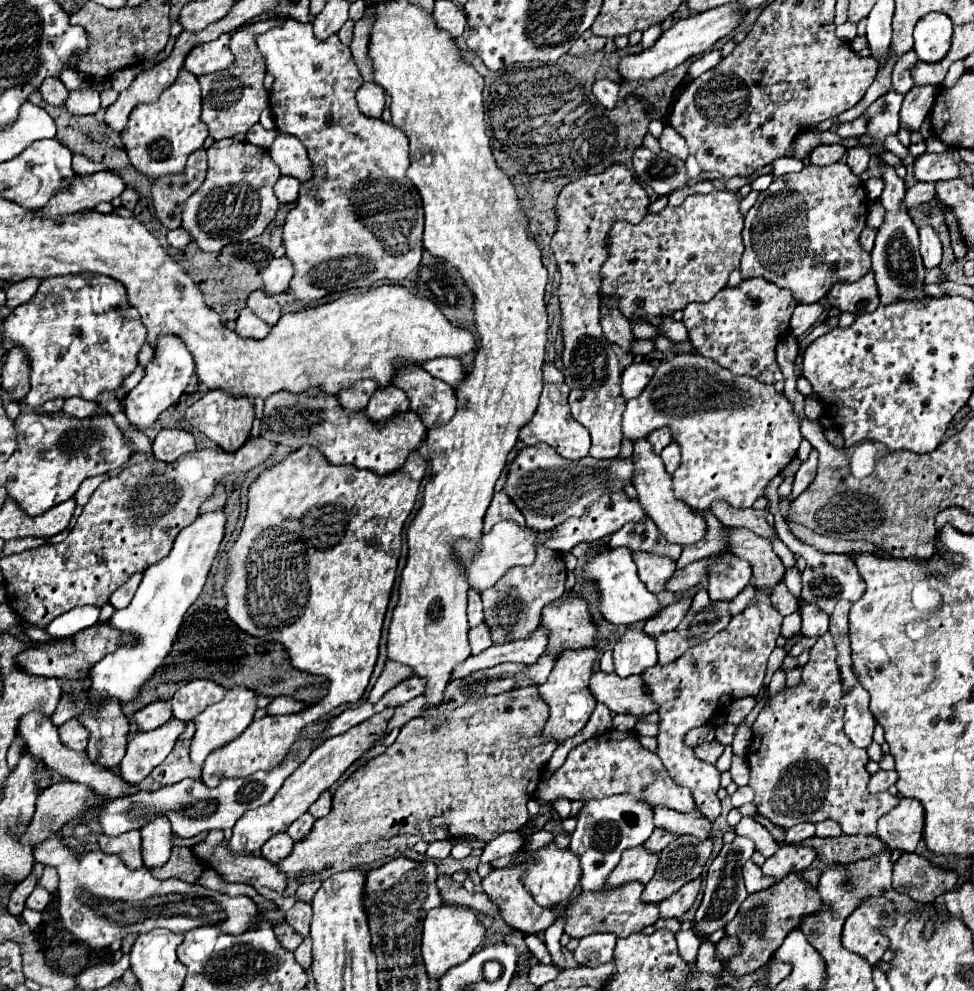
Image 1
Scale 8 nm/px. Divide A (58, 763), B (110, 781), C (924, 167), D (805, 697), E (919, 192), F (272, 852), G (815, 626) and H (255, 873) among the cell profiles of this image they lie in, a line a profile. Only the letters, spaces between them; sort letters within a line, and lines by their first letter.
A B
C
D
E
F
G
H

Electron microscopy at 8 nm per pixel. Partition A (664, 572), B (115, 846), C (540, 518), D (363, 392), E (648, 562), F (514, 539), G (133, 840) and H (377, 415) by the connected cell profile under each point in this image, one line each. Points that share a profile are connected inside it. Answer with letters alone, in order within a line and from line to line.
A E
B G
C
D
F
H

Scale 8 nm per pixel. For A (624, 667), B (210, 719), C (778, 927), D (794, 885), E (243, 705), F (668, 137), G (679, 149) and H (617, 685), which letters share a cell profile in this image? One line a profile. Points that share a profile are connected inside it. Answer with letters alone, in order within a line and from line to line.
A
B E
C D
F G
H

